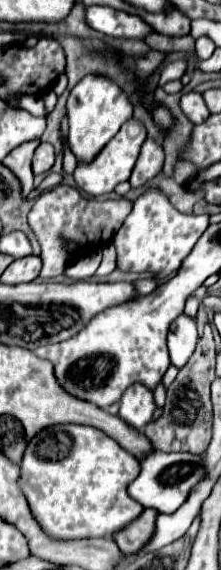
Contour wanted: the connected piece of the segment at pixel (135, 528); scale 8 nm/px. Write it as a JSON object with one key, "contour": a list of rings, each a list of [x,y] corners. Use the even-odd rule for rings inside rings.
{"contour":[[[145,509],[135,521],[131,521],[131,525],[127,525],[127,529],[119,529],[119,533],[113,533],[111,539],[123,553],[137,553],[151,539],[155,519],[155,509]]]}

